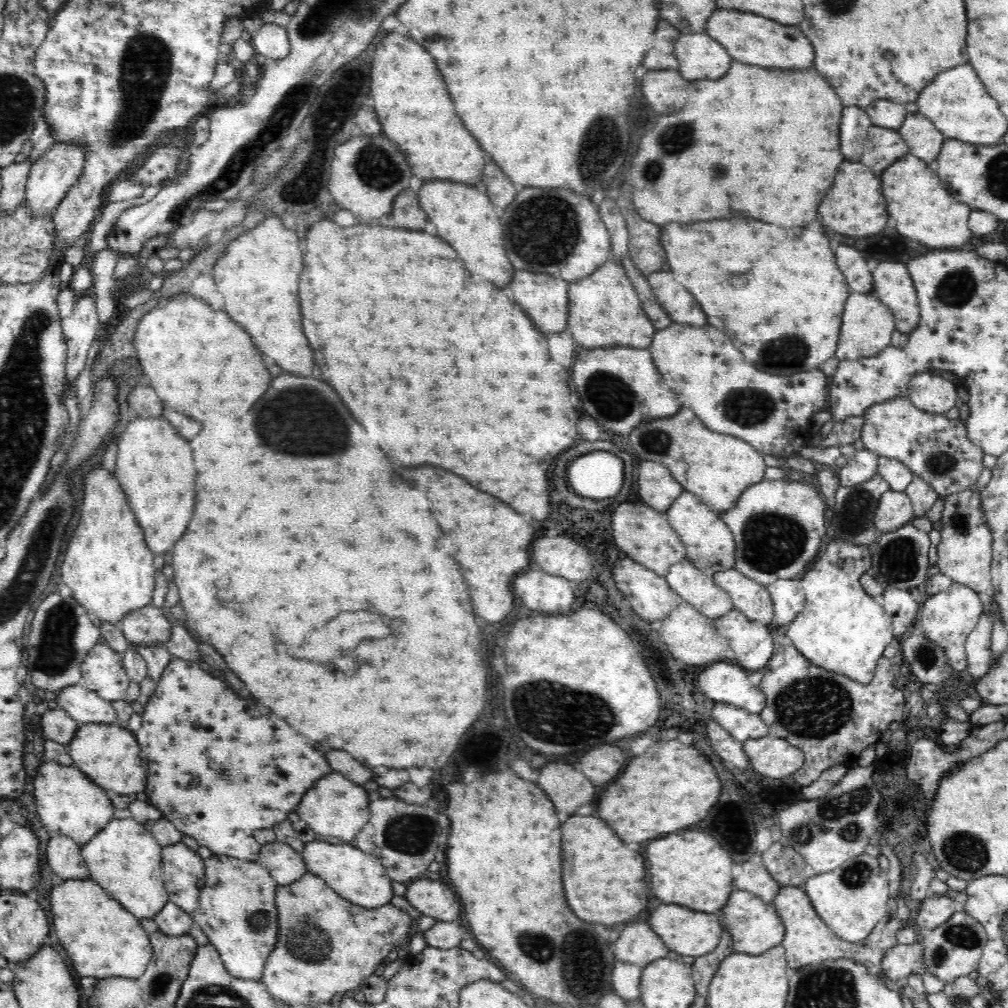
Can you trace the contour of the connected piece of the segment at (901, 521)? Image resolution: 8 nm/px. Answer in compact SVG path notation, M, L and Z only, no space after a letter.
M890 489L880 496L872 523L880 533L890 533L911 523L914 517L912 502L905 492Z

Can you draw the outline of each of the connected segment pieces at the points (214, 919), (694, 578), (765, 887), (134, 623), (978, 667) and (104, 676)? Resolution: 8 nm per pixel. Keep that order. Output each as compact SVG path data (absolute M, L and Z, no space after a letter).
M213 854L203 863L205 881L199 892L199 905L192 914L193 920L218 950L230 975L262 983L264 960L278 938L275 906L278 884L268 869L256 861Z
M688 558L675 562L665 579L678 597L708 618L717 619L734 609L730 596L714 582L713 575L704 574Z
M750 861L743 862L736 867L733 886L738 890L751 892L760 900L771 904L781 887L779 882L770 876L764 865L756 865Z
M154 605L137 607L123 615L118 623L124 636L134 645L164 645L170 637L172 623Z
M986 612L980 615L974 630L967 634L965 642L966 662L965 674L970 679L980 678L986 674L993 654L991 651L991 634L993 618Z
M95 643L79 663L82 686L107 701L125 700L129 678L123 667L123 656L108 643Z

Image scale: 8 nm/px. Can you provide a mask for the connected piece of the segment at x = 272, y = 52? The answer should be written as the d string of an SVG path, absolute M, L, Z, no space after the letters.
M275 23L263 24L256 34L251 36L251 45L256 53L268 60L282 60L288 56L291 45L285 27Z

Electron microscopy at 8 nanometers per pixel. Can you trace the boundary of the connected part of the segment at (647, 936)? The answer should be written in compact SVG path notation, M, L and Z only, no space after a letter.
M642 918L642 920L644 922L634 922L622 928L620 938L612 946L616 961L646 967L655 959L668 956L669 949L666 944L651 929L645 919Z

